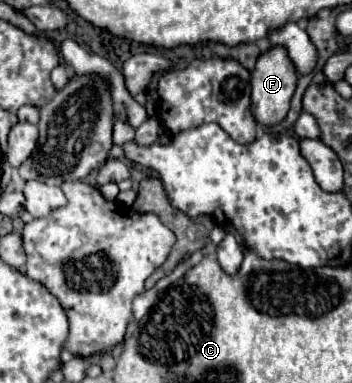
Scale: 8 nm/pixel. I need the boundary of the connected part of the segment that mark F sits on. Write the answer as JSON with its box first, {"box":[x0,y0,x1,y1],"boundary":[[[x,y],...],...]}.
{"box":[250,47,298,127],"boundary":[[[272,47],[260,55],[256,69],[252,73],[252,81],[250,81],[252,83],[252,107],[250,109],[258,125],[270,127],[270,125],[278,125],[284,121],[290,109],[290,99],[296,91],[296,81],[298,81],[298,73],[290,57],[286,55],[284,47]]]}

